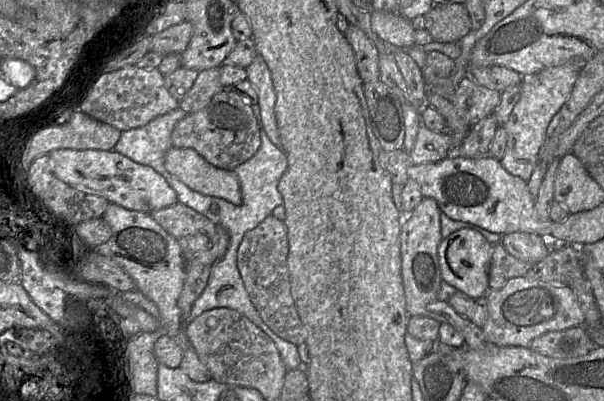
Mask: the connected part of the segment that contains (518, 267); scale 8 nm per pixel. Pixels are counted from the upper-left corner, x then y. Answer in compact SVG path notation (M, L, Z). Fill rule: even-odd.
M501 243L493 244L489 290L501 288L509 279L527 275L531 267L531 264L512 256Z

